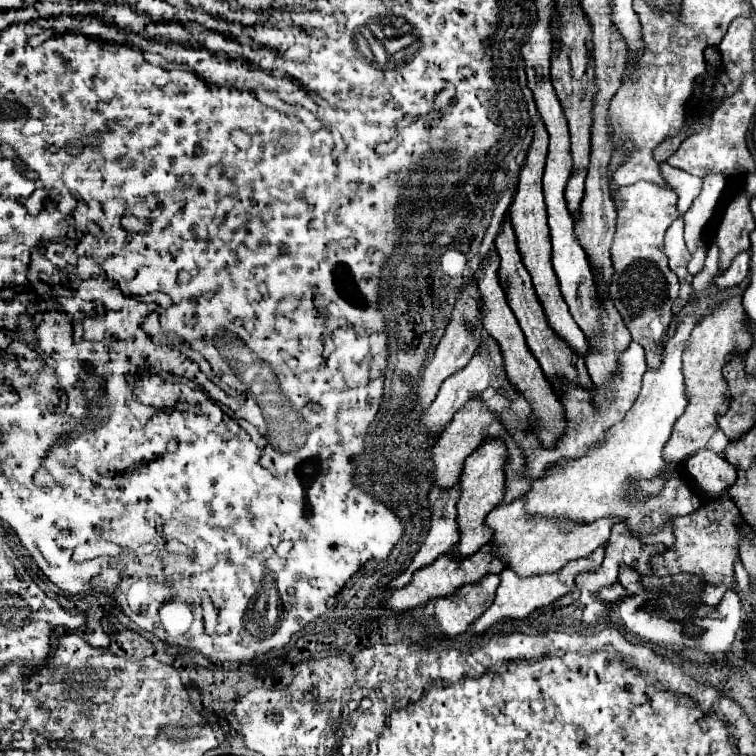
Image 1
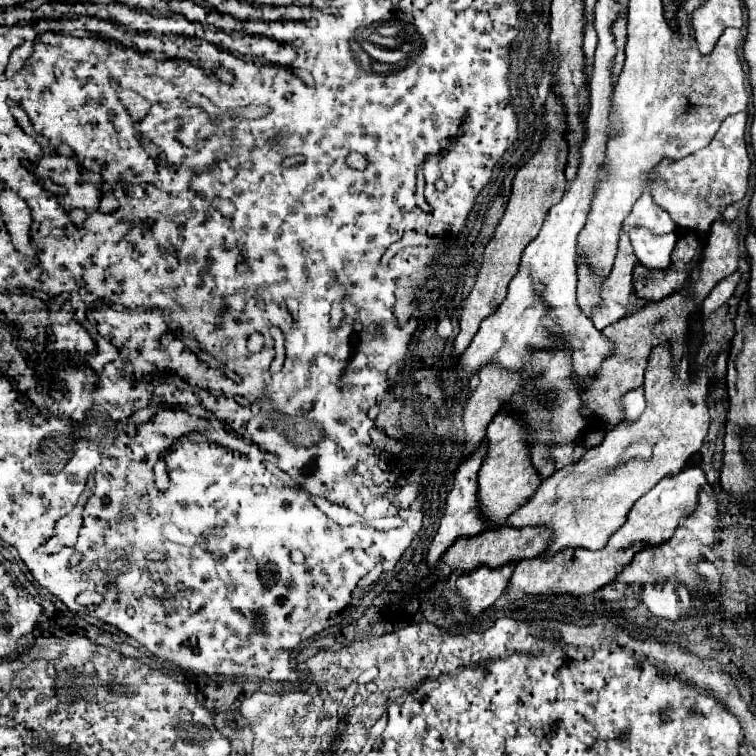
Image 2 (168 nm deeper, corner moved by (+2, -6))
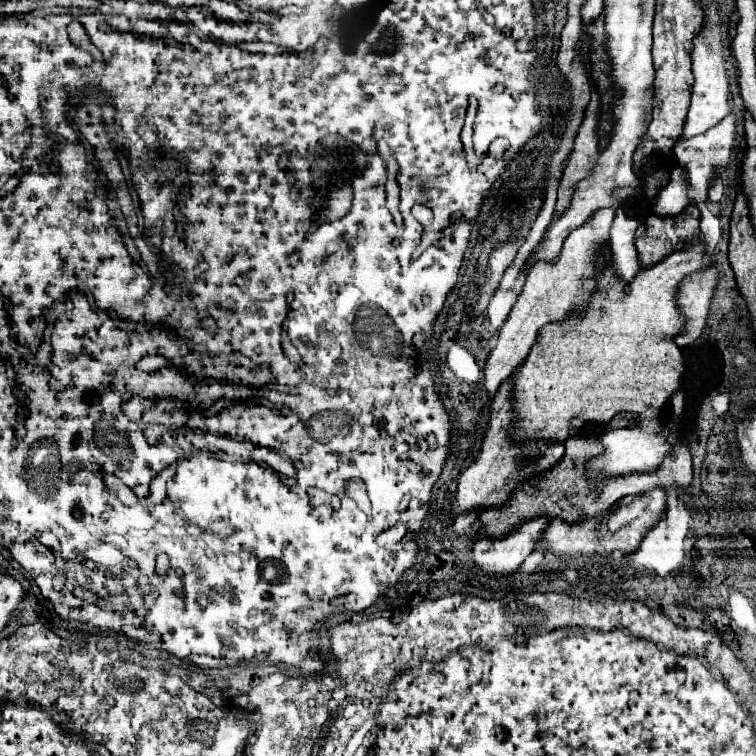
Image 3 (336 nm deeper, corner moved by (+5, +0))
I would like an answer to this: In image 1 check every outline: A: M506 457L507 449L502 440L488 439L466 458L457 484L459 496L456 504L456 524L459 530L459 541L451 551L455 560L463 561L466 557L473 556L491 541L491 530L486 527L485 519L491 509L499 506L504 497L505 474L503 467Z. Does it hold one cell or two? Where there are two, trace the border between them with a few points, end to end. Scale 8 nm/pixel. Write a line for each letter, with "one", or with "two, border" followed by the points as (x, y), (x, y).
A: one

